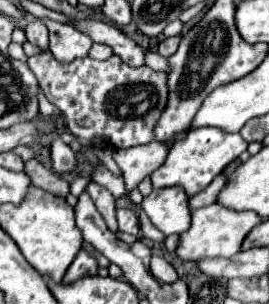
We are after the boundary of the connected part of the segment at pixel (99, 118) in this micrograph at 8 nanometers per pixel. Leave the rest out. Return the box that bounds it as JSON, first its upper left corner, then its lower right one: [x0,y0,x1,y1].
[27,52,169,148]

